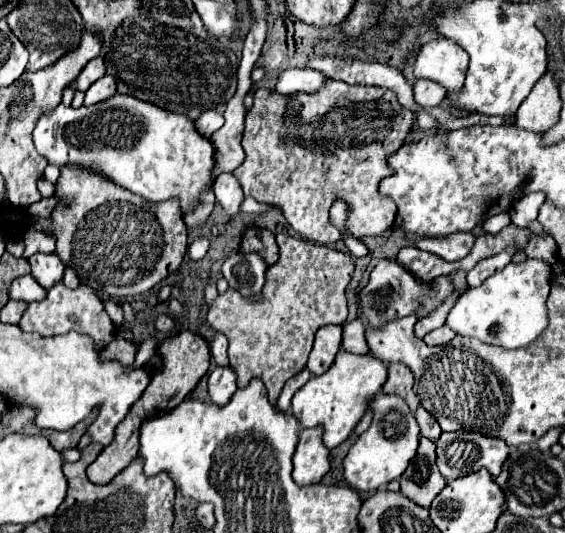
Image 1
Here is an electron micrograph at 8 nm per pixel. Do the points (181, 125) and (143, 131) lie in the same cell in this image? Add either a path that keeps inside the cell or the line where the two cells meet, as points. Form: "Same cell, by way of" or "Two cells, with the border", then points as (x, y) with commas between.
Same cell, by way of (161, 124)

